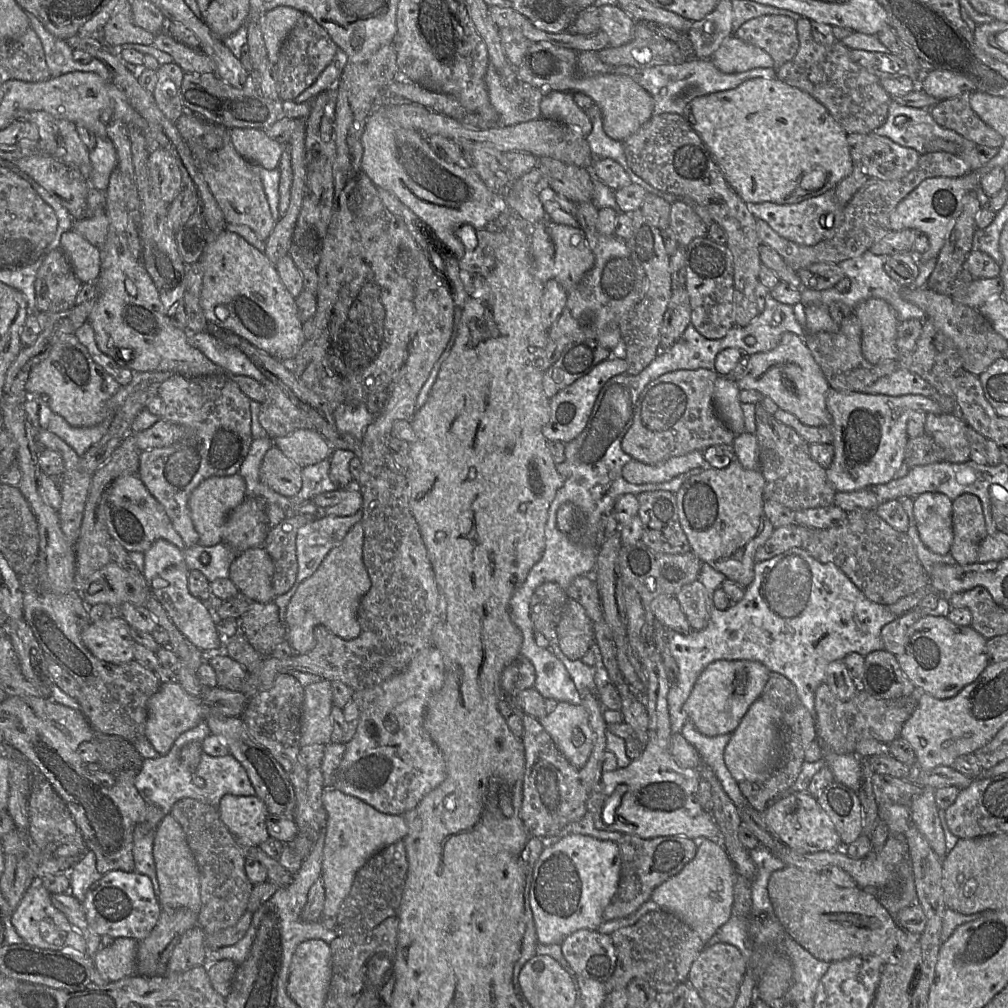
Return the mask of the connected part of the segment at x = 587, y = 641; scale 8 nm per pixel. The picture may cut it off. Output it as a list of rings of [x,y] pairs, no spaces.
[[[568,598],[557,624],[556,644],[571,660],[581,659],[594,643],[593,622],[583,606]]]

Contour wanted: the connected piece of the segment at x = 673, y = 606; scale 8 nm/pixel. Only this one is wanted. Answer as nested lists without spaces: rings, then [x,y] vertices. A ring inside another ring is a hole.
[[[659,595],[653,599],[650,607],[655,619],[666,629],[680,634],[688,634],[692,630],[675,596]]]

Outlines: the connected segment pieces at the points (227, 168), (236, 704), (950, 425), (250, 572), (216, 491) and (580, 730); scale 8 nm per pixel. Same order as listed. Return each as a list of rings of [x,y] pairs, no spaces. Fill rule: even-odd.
[[[229,134],[217,150],[219,161],[216,165],[203,166],[202,173],[227,223],[243,224],[266,242],[273,231],[276,220],[271,214],[267,197],[260,178],[260,167],[242,157],[232,145]]]
[[[178,682],[162,683],[148,702],[148,719],[145,736],[159,755],[166,755],[177,738],[184,732],[205,721],[209,715],[241,717],[248,699],[240,691],[230,691],[220,687],[205,688],[201,696],[188,694]]]
[[[956,413],[926,414],[925,433],[943,449],[947,462],[963,463],[970,459],[968,428]]]
[[[264,547],[238,553],[229,567],[229,579],[239,594],[252,602],[267,603],[274,599],[273,573],[273,562]]]
[[[239,474],[211,476],[203,480],[190,494],[188,507],[199,535],[198,544],[214,546],[222,542],[223,524],[227,515],[246,498],[246,482]]]
[[[558,702],[553,712],[538,720],[573,766],[585,765],[593,748],[593,732],[583,705]]]

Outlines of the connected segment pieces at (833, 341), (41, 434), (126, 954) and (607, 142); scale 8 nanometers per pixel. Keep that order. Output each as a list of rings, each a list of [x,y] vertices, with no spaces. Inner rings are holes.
[[[852,313],[843,320],[837,332],[807,333],[804,343],[813,358],[820,366],[831,388],[842,392],[865,392],[865,390],[881,377],[895,372],[899,368],[898,361],[884,361],[880,364],[869,363],[861,351],[861,324]]]
[[[48,429],[37,430],[35,439],[40,448],[53,450],[63,459],[64,471],[57,481],[61,494],[61,506],[57,513],[62,532],[72,545],[76,545],[91,475],[81,470],[81,457],[56,434]]]
[[[115,938],[107,947],[101,947],[93,956],[94,965],[103,977],[110,982],[116,982],[132,976],[136,972],[139,942],[132,938]]]
[[[602,117],[593,121],[592,124],[593,127],[590,134],[587,136],[587,140],[596,159],[610,158],[615,160],[629,175],[631,182],[642,186],[647,193],[660,196],[668,202],[674,202],[675,200],[677,200],[675,196],[652,187],[650,184],[645,182],[641,177],[633,172],[627,162],[623,142],[614,140],[608,136],[604,129]]]

